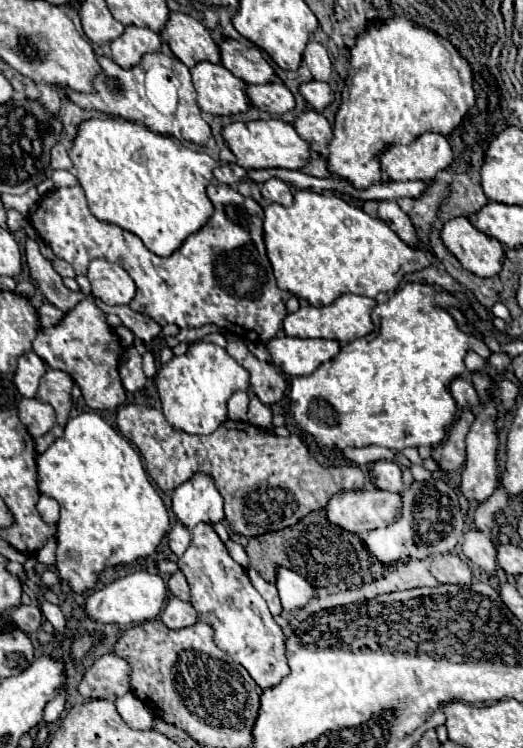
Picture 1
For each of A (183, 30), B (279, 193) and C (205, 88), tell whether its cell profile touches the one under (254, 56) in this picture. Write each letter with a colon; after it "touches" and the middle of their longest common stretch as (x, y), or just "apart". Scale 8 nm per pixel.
A: touches (220, 52)
B: apart
C: touches (233, 73)

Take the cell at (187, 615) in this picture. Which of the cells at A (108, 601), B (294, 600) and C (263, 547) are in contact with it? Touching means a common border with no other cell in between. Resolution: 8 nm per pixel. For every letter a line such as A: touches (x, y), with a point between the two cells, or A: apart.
A: touches (163, 606)
B: apart
C: apart

